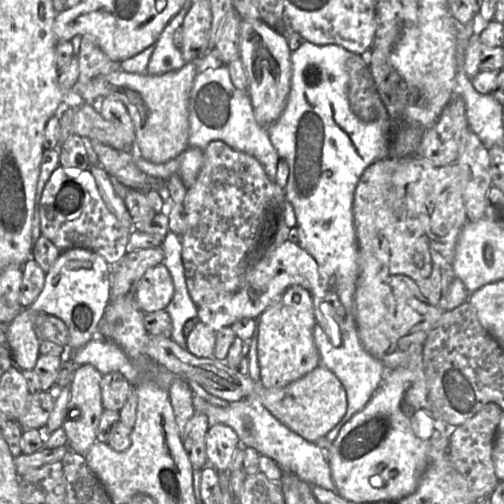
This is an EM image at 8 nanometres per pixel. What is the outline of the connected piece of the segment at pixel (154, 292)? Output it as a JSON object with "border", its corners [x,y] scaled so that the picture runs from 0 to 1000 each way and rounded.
{"border":[[[323,524],[294,532],[268,579],[268,595],[286,621],[323,615],[331,609],[345,585],[341,550]]]}

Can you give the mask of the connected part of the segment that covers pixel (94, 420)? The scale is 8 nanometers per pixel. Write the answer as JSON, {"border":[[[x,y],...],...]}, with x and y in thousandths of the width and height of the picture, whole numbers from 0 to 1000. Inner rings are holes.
{"border":[[[159,724],[137,766],[139,792],[121,849],[133,865],[131,883],[137,891],[167,905],[190,875],[198,827],[206,813],[198,768],[202,748],[204,744],[185,724]]]}

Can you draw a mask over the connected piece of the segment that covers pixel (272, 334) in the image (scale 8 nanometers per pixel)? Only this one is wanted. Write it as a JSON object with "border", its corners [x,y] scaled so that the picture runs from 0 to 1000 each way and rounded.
{"border":[[[591,565],[573,569],[518,623],[510,649],[510,700],[516,758],[524,768],[562,770],[635,722],[621,665],[627,641],[619,581]]]}

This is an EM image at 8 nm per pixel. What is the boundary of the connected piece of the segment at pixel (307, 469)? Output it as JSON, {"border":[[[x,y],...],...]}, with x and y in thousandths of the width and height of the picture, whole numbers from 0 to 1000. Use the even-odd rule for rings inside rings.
{"border":[[[383,784],[383,806],[387,817],[411,825],[415,843],[444,841],[458,847],[472,863],[482,887],[500,887],[516,903],[542,911],[560,937],[577,937],[597,952],[629,962],[643,970],[667,976],[667,966],[657,942],[657,931],[635,891],[625,879],[613,877],[589,859],[581,857],[556,835],[552,835],[506,788],[490,788],[470,798],[454,800],[448,808],[417,802],[397,786]],[[486,831],[496,831],[500,849],[486,847]]]}

